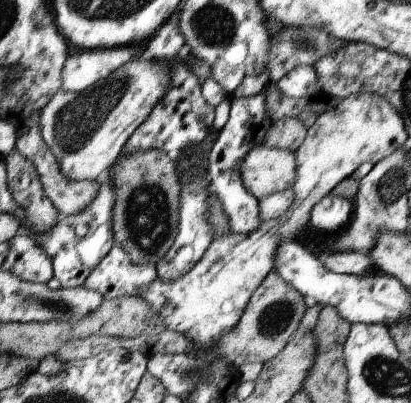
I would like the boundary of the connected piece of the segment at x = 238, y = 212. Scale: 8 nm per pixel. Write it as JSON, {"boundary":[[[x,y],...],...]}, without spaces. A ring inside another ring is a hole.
{"boundary":[[[259,92],[255,96],[236,98],[231,101],[229,118],[219,130],[218,137],[208,156],[207,174],[210,188],[217,193],[222,208],[230,220],[233,233],[248,233],[260,225],[258,198],[244,187],[240,175],[240,162],[247,153],[257,145],[263,144],[267,131],[274,123],[269,117],[266,105],[267,92]]]}

